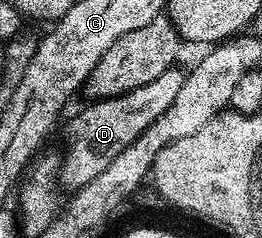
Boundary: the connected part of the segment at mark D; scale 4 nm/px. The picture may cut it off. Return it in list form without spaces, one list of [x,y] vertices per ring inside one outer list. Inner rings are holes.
[[[179,68],[166,70],[157,80],[149,80],[149,84],[141,84],[141,88],[133,88],[133,92],[125,92],[116,98],[100,98],[92,101],[91,106],[84,108],[79,119],[71,126],[71,143],[67,146],[67,155],[61,158],[61,182],[64,187],[71,186],[72,191],[81,189],[85,184],[97,180],[125,148],[145,132],[145,128],[153,125],[164,112],[177,100],[185,81],[184,71]]]

